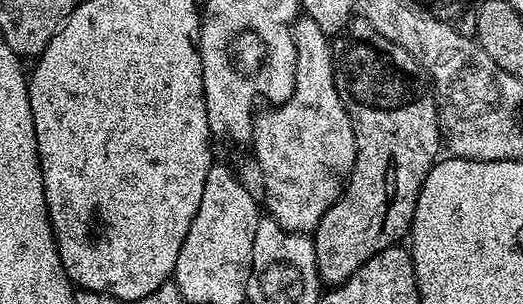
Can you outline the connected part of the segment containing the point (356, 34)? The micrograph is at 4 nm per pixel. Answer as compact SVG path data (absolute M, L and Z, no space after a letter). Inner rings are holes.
M355 20L352 21L351 25L348 26L342 34L338 35L338 37L332 41L331 59L333 60L333 68L335 69L337 96L341 96L341 104L353 124L353 132L355 133L355 163L343 187L342 194L340 194L338 200L331 205L329 212L325 212L325 216L321 216L321 220L316 224L313 231L313 241L315 251L317 252L317 272L319 273L319 280L320 283L326 284L328 287L337 286L340 282L344 282L349 276L353 276L353 272L357 272L357 268L361 268L361 264L365 264L365 260L377 256L377 252L381 252L385 248L402 243L404 239L410 235L419 193L425 184L425 176L429 176L432 166L435 165L437 159L440 157L439 146L441 150L439 103L437 101L435 88L431 84L431 78L427 74L427 71L423 69L423 65L421 65L412 54L405 52L405 48L393 44L393 40L385 40L385 36L381 36L367 22Z

